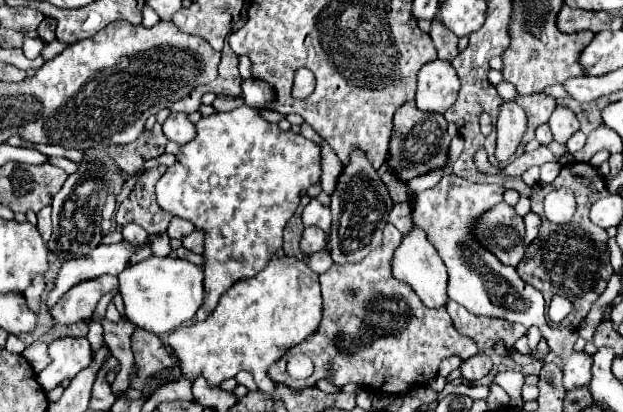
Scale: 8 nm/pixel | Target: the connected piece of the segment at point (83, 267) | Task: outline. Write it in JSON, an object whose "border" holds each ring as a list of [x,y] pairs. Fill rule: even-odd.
{"border":[[[149,235],[147,243],[143,243],[143,245],[135,245],[125,239],[115,245],[97,245],[97,249],[93,249],[89,255],[73,257],[73,259],[65,261],[59,271],[59,277],[55,281],[55,287],[47,297],[47,305],[51,307],[53,303],[57,303],[63,293],[67,293],[73,285],[77,285],[85,279],[95,279],[105,273],[119,275],[129,265],[135,251],[149,247],[153,239],[155,237]]]}

